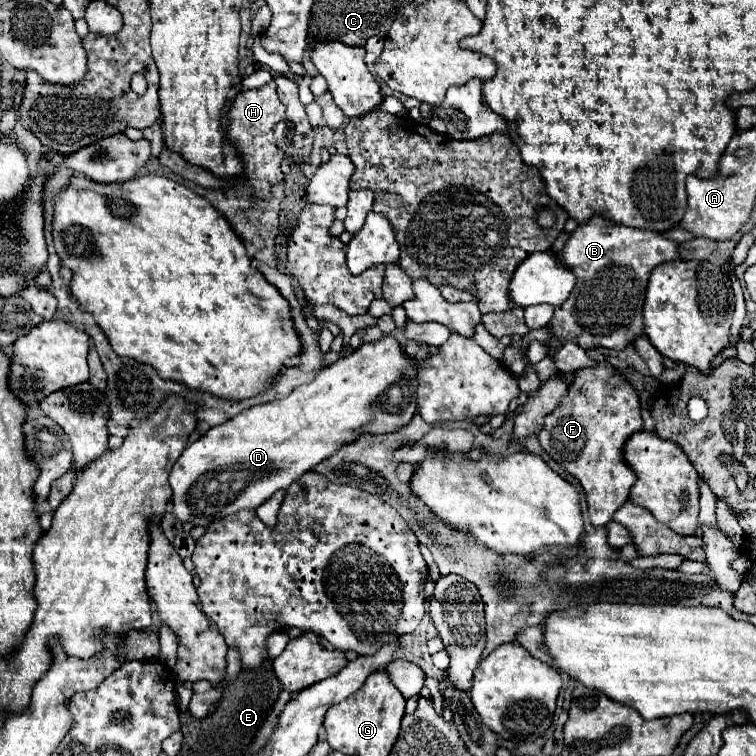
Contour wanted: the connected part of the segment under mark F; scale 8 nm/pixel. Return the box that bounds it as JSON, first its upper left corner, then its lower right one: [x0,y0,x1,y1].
[538,360,644,526]

